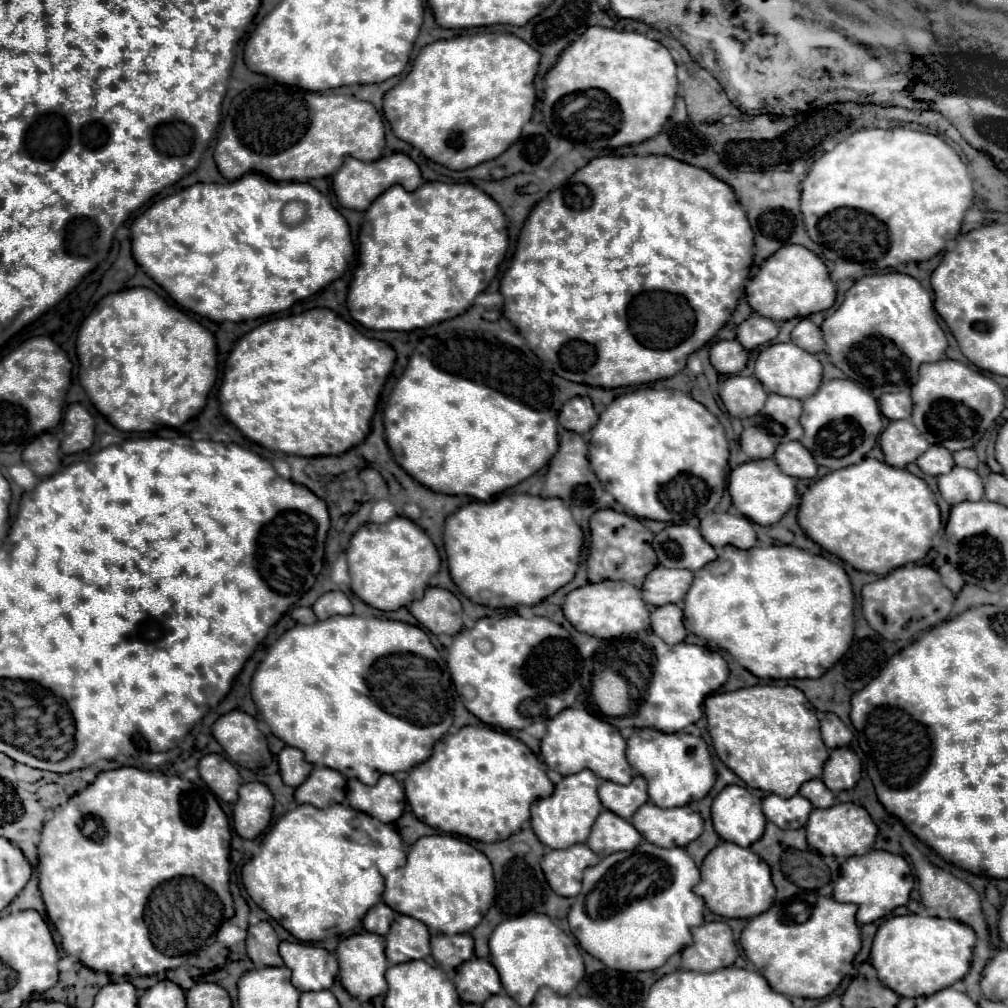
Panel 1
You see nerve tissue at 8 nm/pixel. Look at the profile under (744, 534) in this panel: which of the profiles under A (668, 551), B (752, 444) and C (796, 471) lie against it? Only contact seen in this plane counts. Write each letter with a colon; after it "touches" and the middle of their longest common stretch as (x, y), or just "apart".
A: touches (705, 539)
B: apart
C: apart

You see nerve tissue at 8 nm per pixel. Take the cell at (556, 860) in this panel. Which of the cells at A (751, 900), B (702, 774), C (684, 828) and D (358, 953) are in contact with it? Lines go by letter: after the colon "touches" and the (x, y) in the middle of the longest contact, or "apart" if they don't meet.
A: apart
B: apart
C: apart
D: apart

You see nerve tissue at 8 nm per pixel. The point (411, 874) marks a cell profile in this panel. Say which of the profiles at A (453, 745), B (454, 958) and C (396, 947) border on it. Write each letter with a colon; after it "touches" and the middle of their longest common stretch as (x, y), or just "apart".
A: touches (451, 834)
B: touches (451, 935)
C: touches (416, 919)

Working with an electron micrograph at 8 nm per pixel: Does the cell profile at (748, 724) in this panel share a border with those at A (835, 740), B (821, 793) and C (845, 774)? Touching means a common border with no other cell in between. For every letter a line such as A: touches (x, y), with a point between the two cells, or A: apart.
A: touches (821, 734)
B: touches (807, 781)
C: touches (824, 763)

